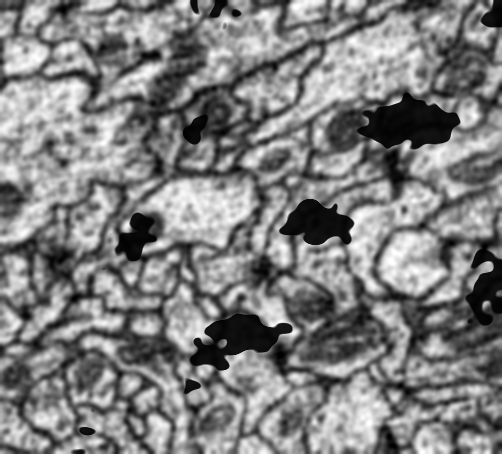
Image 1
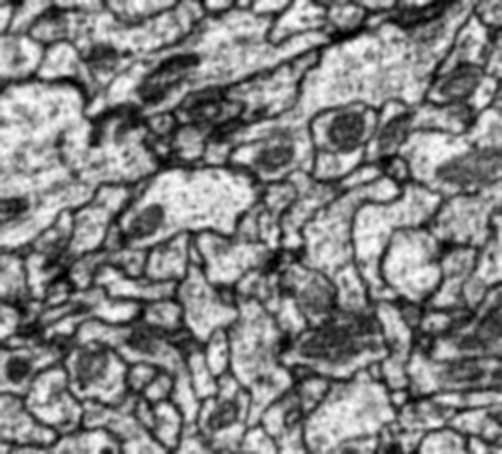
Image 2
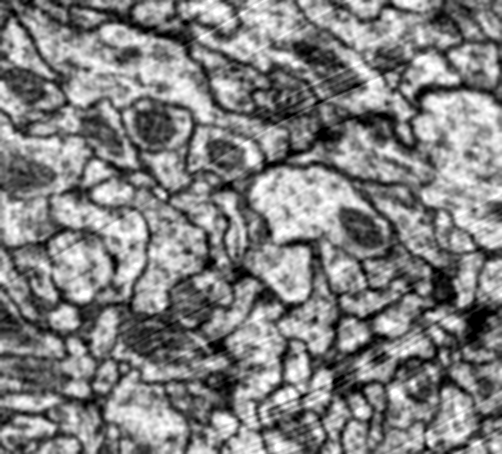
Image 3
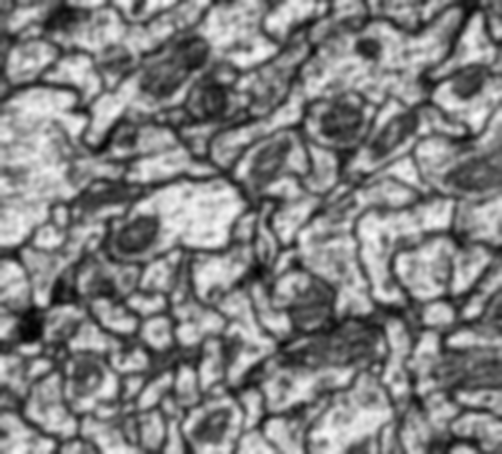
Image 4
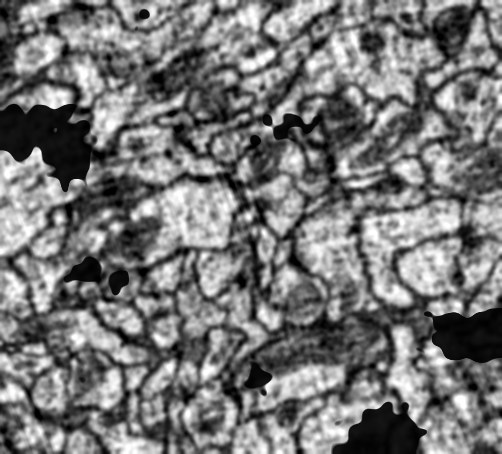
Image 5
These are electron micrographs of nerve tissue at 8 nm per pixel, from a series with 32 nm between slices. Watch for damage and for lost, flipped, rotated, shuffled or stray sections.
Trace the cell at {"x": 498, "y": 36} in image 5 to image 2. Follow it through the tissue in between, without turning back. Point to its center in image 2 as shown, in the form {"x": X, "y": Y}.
{"x": 497, "y": 13}

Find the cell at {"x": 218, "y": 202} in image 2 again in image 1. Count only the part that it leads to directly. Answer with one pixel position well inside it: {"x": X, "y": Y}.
{"x": 192, "y": 209}

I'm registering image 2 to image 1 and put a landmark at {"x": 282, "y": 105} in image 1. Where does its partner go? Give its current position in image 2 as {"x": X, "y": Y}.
{"x": 280, "y": 107}

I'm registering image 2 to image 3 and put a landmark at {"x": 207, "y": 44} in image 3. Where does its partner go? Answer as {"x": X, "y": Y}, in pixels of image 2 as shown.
{"x": 299, "y": 54}

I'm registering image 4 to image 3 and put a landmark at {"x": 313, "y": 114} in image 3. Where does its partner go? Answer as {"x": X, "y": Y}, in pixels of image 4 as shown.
{"x": 188, "y": 121}

